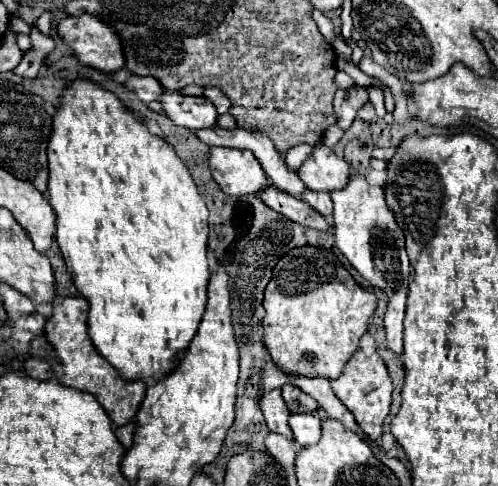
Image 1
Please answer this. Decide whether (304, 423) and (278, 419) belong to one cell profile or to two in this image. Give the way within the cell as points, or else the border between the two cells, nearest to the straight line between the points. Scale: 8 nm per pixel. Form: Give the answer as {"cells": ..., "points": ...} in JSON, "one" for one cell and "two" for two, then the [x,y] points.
{"cells":"two","points":[[291,414],[289,419],[289,425],[290,428],[292,428],[292,432],[294,433],[295,441]]}

